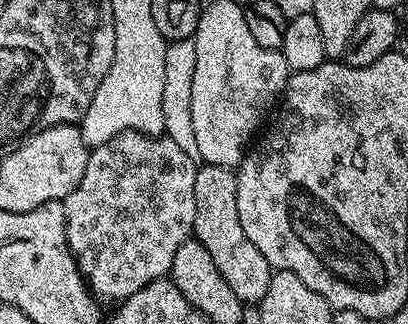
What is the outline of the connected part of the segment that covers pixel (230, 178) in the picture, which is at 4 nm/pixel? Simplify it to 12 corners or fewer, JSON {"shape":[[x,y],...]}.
{"shape":[[236,170],[195,171],[194,240],[237,299],[257,303],[271,264],[237,215]]}

